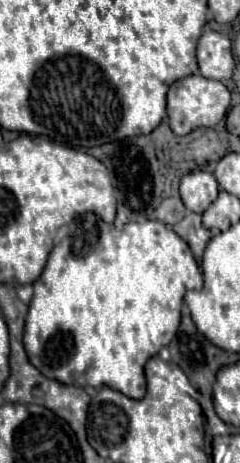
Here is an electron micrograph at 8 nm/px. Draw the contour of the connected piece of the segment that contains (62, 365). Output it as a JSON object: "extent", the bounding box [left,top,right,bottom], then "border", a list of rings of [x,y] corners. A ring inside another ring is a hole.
{"extent":[24,213,202,399],"border":[[[88,213],[78,217],[76,221],[72,221],[68,225],[68,235],[62,237],[54,251],[48,257],[48,263],[42,271],[42,275],[38,277],[38,281],[34,281],[34,295],[30,301],[30,309],[28,309],[28,317],[26,317],[26,329],[24,329],[24,349],[30,357],[30,363],[44,375],[50,377],[54,381],[62,381],[64,385],[78,385],[78,387],[110,387],[116,389],[120,393],[124,393],[130,399],[142,399],[146,395],[146,377],[144,377],[144,365],[150,357],[158,355],[158,351],[162,347],[166,347],[174,335],[176,329],[180,325],[180,309],[182,309],[182,299],[186,289],[200,289],[202,287],[202,273],[200,267],[190,251],[190,247],[174,233],[174,229],[166,227],[160,221],[142,221],[142,223],[126,223],[124,227],[116,229],[108,223],[104,223],[102,219],[98,219],[96,215]],[[96,369],[96,379],[88,379],[88,371]]]}

